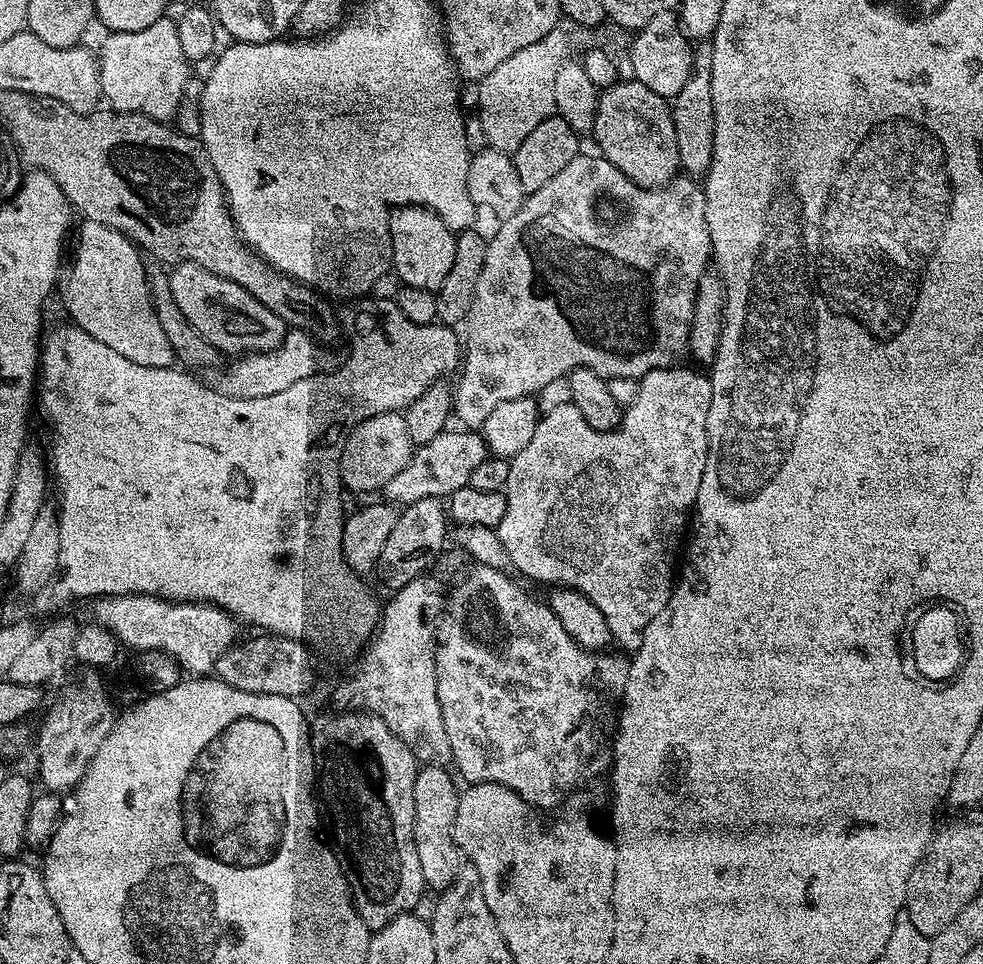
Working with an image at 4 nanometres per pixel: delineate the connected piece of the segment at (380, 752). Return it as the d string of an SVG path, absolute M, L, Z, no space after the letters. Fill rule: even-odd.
M340 710L335 713L337 716L320 716L316 721L311 721L310 724L310 760L316 763L316 780L314 776L314 784L320 787L320 796L318 792L318 808L322 813L322 828L328 831L328 836L326 835L326 844L327 847L336 855L336 861L340 863L340 873L344 876L344 881L348 884L348 893L352 895L352 905L356 907L356 913L362 918L362 922L367 928L370 930L379 930L387 926L388 923L391 922L395 916L402 916L413 911L412 908L416 903L420 900L420 895L423 892L426 892L426 885L424 879L422 878L422 866L418 866L418 854L414 850L414 842L412 841L412 827L414 826L414 778L416 777L416 773L418 771L418 761L416 755L406 747L406 745L401 742L394 734L390 734L390 730L386 726L386 722L382 722L377 716L373 716L371 714L365 714L363 712L354 712L351 710Z

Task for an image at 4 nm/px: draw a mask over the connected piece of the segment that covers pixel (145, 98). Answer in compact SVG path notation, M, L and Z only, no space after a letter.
M165 18L154 22L154 26L146 26L146 30L134 30L133 32L108 32L105 35L104 45L98 51L98 63L100 65L100 90L105 101L109 100L111 107L117 112L138 112L141 116L149 116L151 120L161 122L171 121L171 116L175 114L176 107L180 104L180 99L184 96L184 87L188 84L188 68L190 62L186 54L182 54L182 45L178 43L178 30L176 29L176 20Z

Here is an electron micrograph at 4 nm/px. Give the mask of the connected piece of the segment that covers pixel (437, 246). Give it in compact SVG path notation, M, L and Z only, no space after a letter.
M417 204L394 208L388 214L388 235L390 237L390 264L400 275L401 285L435 293L450 266L454 262L454 246L457 233L442 222L437 212Z

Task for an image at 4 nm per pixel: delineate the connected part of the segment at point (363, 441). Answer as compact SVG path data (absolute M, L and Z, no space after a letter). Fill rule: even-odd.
M387 412L381 416L375 416L369 420L364 420L356 425L351 432L347 433L346 439L342 445L340 453L340 479L345 489L353 488L356 492L372 492L383 489L386 482L390 482L390 478L394 478L394 474L398 474L398 470L402 470L402 466L406 466L406 462L410 459L414 451L414 445L410 434L406 430L406 422L403 415Z

